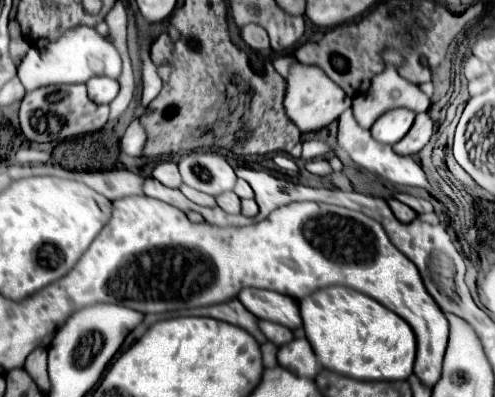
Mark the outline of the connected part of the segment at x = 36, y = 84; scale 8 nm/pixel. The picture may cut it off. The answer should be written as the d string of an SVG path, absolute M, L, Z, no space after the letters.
M73 26L65 30L57 40L49 42L45 48L31 47L24 58L17 74L27 90L35 90L49 84L79 84L87 82L93 76L119 78L121 74L121 56L117 48L111 44L111 40L103 38L91 26Z

